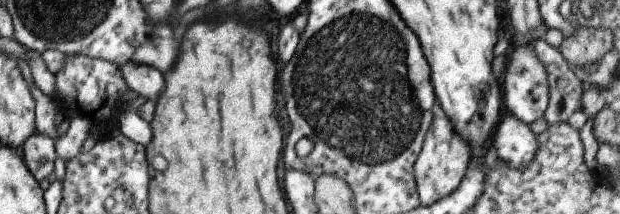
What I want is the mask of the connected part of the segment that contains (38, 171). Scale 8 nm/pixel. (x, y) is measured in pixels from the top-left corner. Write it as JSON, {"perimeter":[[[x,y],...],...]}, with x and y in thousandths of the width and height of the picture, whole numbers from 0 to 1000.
{"perimeter":[[[56,612],[40,650],[34,724],[47,804],[61,841],[85,832],[90,715],[90,654]]]}

